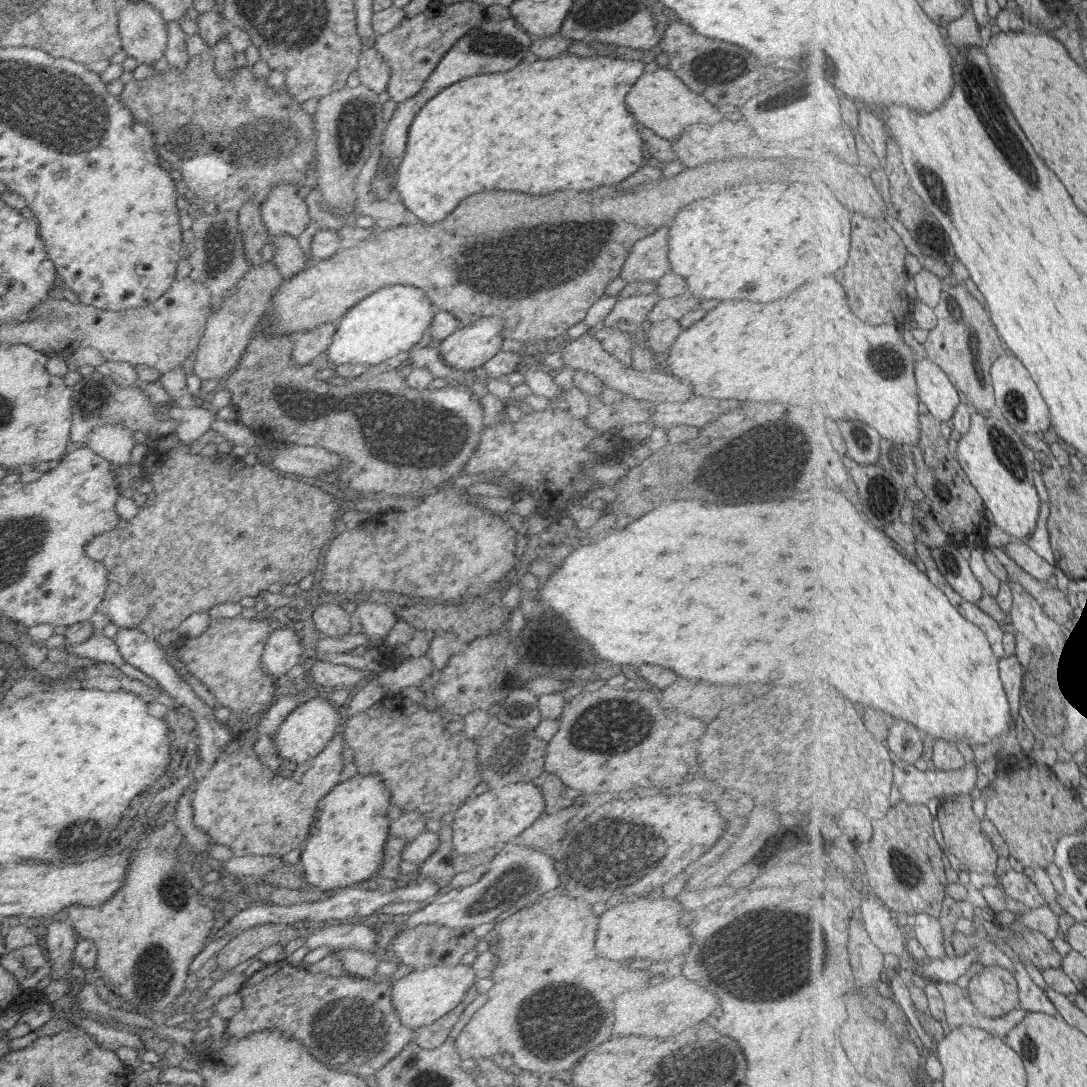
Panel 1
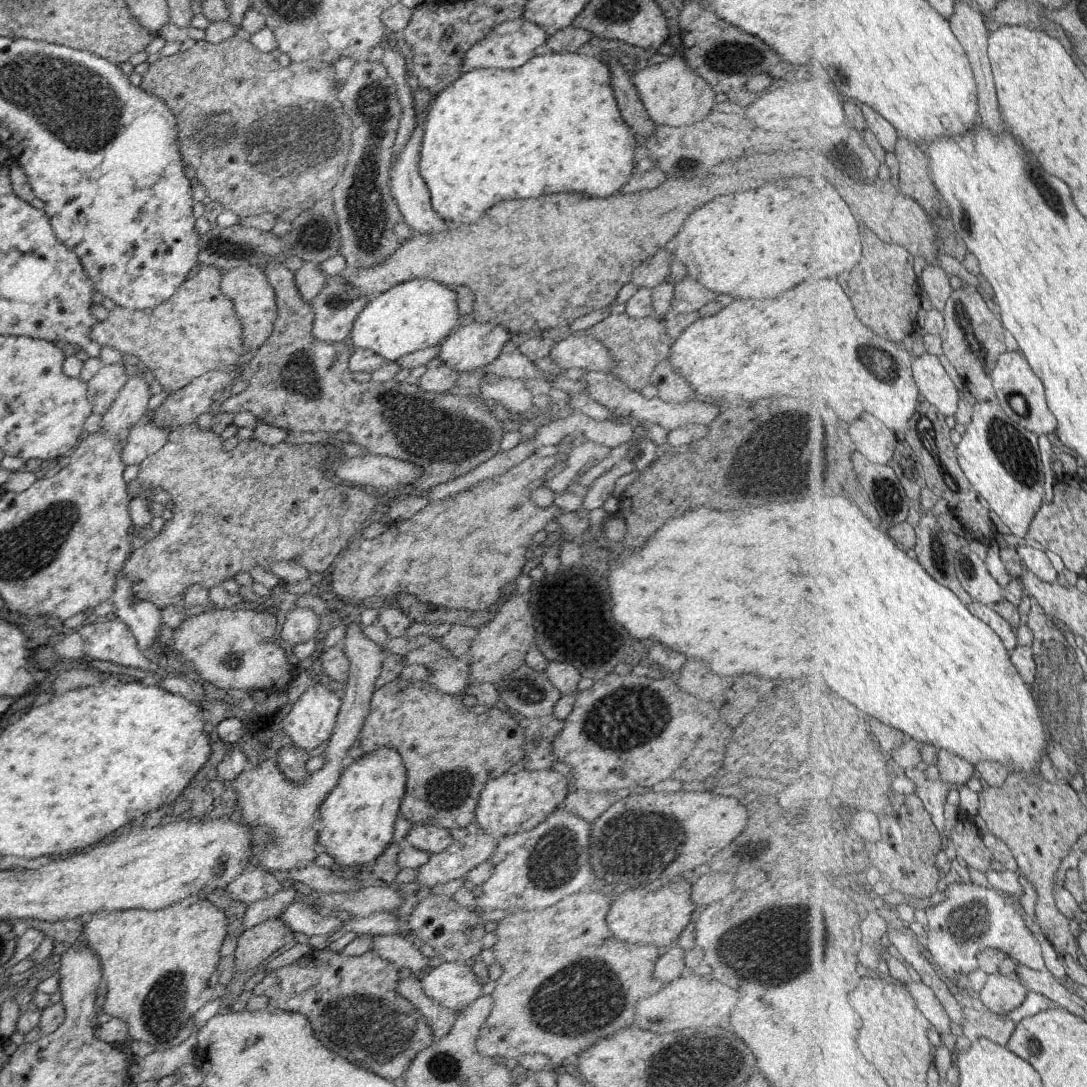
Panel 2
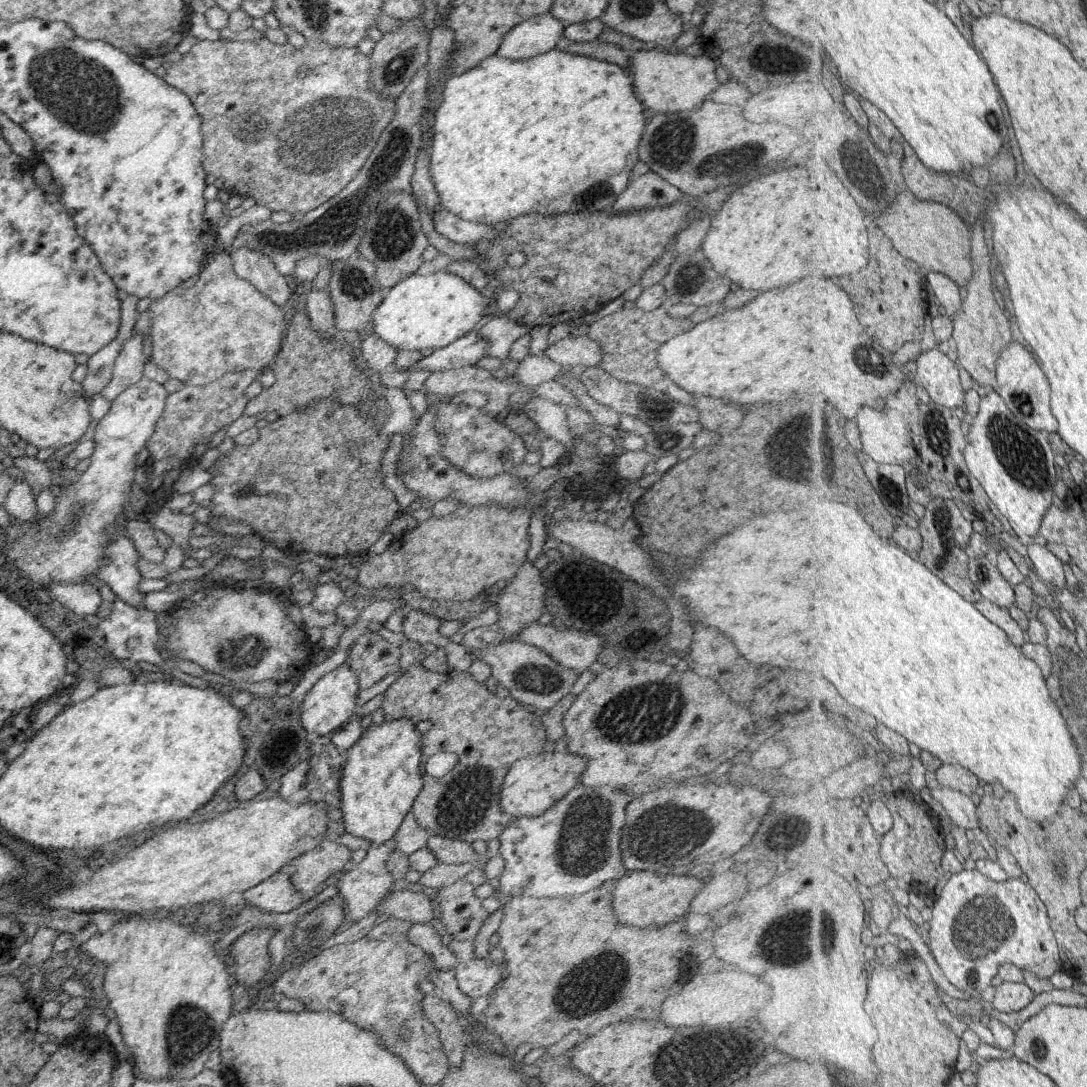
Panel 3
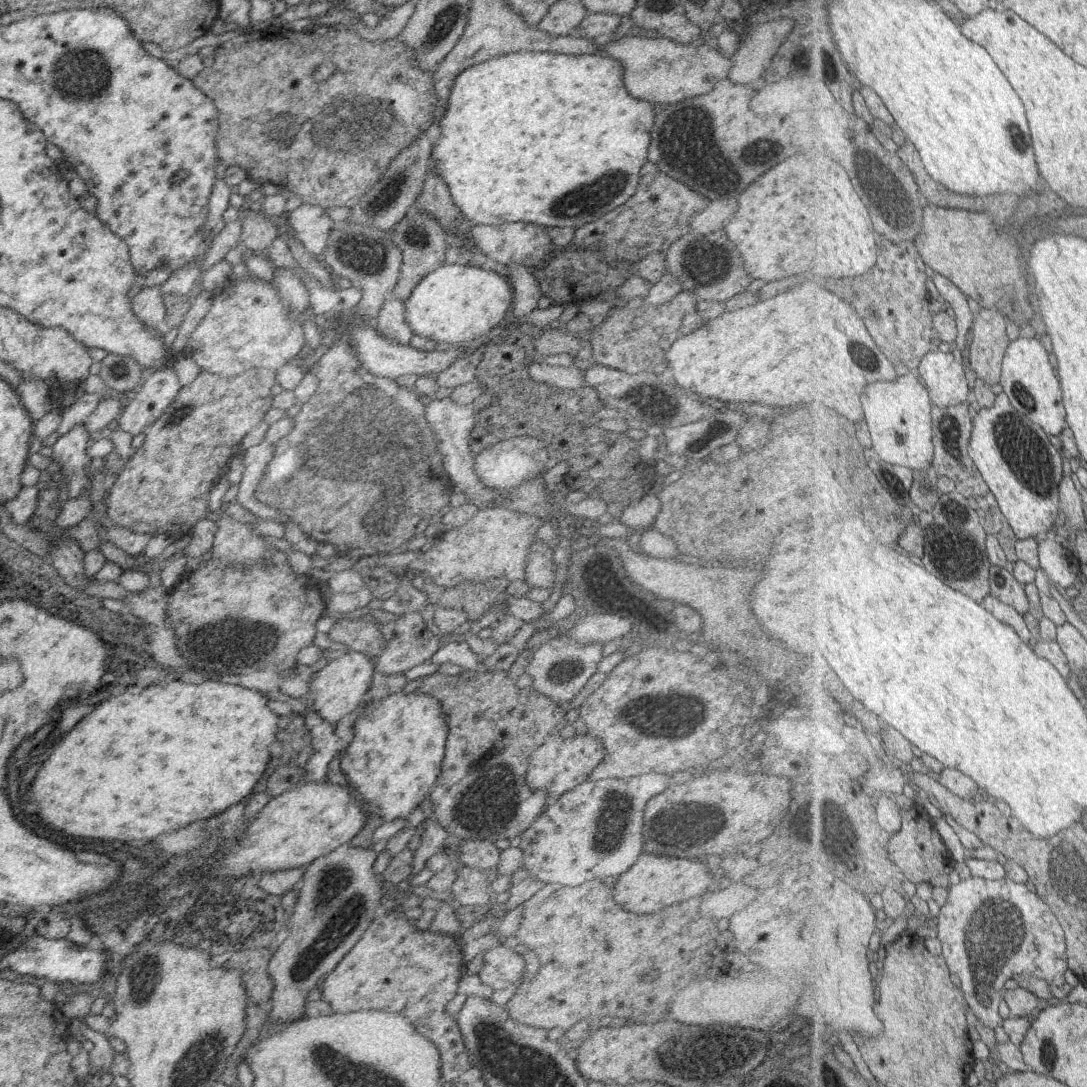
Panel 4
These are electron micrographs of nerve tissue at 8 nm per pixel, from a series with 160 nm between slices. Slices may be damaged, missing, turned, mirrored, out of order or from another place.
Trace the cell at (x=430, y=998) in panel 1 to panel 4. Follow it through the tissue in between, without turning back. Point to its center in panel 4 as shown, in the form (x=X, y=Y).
(x=503, y=967)

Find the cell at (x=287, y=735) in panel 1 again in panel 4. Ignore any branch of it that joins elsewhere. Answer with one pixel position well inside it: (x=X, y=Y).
(x=339, y=688)

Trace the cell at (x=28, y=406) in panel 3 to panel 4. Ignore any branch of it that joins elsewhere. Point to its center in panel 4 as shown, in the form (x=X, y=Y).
(x=50, y=354)

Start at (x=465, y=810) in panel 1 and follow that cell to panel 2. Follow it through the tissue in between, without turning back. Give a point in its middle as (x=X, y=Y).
(x=514, y=802)

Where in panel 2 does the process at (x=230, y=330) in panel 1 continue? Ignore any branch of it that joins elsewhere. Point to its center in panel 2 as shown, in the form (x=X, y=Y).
(x=254, y=299)

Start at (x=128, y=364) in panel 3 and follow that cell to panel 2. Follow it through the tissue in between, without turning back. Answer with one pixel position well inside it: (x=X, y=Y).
(x=102, y=389)

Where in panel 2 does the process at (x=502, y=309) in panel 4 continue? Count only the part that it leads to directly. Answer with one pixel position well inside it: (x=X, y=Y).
(x=413, y=316)

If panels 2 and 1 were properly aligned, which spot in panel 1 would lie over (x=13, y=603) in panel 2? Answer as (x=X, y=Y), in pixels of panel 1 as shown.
(x=13, y=603)

